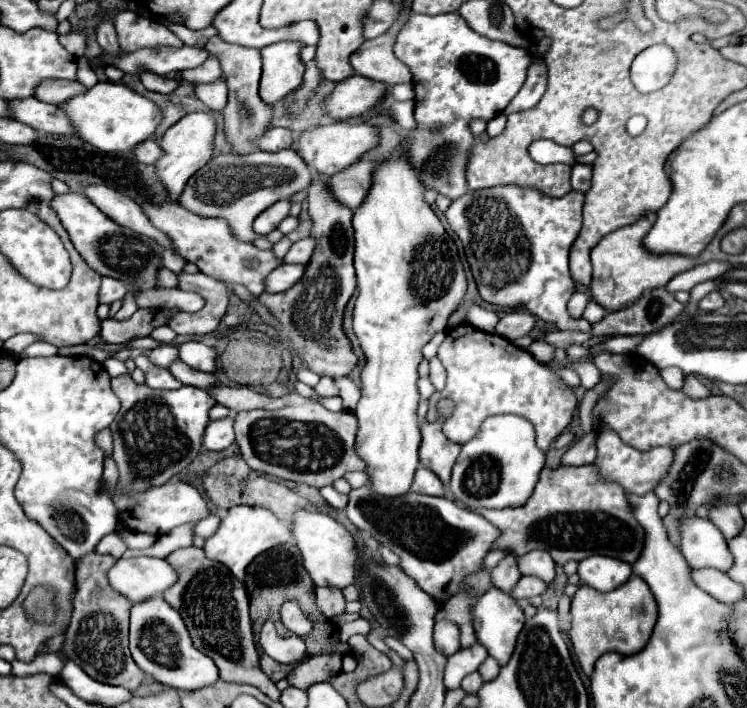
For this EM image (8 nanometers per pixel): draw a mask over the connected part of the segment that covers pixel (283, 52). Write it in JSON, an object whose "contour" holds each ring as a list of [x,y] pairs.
{"contour":[[[280,41],[264,47],[262,55],[262,79],[260,79],[260,97],[274,105],[284,99],[292,89],[302,83],[304,61],[300,59],[302,43],[296,41]]]}

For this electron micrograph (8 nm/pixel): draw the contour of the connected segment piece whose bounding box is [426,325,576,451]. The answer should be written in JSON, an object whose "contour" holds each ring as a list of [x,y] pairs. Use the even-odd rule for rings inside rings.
{"contour":[[[458,325],[452,329],[438,349],[438,357],[448,371],[448,381],[442,393],[430,397],[430,409],[426,419],[438,419],[438,401],[452,399],[454,411],[444,419],[442,431],[454,443],[466,443],[474,437],[478,427],[488,415],[514,413],[526,417],[536,429],[536,443],[542,451],[548,451],[550,443],[566,429],[576,409],[574,393],[562,389],[554,369],[536,361],[528,351],[512,345],[508,339],[478,331],[470,325]]]}

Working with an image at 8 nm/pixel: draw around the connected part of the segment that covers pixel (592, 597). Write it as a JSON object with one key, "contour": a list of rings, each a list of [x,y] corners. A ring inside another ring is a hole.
{"contour":[[[632,575],[624,585],[608,593],[600,593],[598,589],[582,585],[572,599],[570,613],[572,613],[570,639],[582,671],[590,677],[594,671],[594,663],[600,655],[608,651],[634,655],[646,647],[658,619],[658,605],[648,583],[644,583],[638,575]]]}

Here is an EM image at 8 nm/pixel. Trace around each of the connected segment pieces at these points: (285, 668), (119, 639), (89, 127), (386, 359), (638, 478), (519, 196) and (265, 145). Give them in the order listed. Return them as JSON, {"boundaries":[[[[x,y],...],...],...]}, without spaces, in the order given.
{"boundaries":[[[[256,643],[256,645],[258,645],[258,653],[260,653],[260,665],[262,665],[262,671],[264,671],[272,681],[280,681],[280,679],[284,679],[284,677],[292,671],[292,665],[282,665],[282,663],[270,659],[270,657],[262,651],[260,643]]],[[[96,551],[76,561],[74,613],[70,627],[64,635],[62,657],[74,661],[78,667],[82,667],[90,677],[94,677],[100,683],[122,685],[130,691],[136,691],[144,683],[146,675],[134,663],[128,649],[128,619],[130,619],[130,607],[134,603],[128,601],[124,595],[114,593],[114,589],[110,587],[106,571],[114,563],[116,563],[114,557],[100,555]]],[[[110,81],[96,83],[84,95],[78,95],[64,103],[62,109],[70,117],[76,135],[104,153],[132,151],[138,143],[152,139],[158,123],[162,121],[162,111],[154,101],[146,99],[144,95],[132,91],[126,85]]],[[[372,117],[370,123],[380,127],[380,145],[368,151],[368,155],[364,157],[380,159],[380,165],[374,173],[374,181],[366,201],[354,211],[352,219],[356,237],[354,269],[358,277],[358,297],[352,313],[352,327],[366,357],[366,365],[360,375],[362,397],[354,411],[360,421],[356,435],[356,453],[368,463],[366,473],[370,475],[370,487],[376,493],[394,497],[410,491],[414,471],[418,469],[420,421],[416,409],[420,393],[416,381],[418,365],[422,361],[422,347],[438,329],[446,329],[448,317],[462,303],[462,297],[466,293],[466,275],[454,241],[446,235],[440,219],[424,201],[424,187],[420,185],[418,175],[414,173],[412,165],[398,153],[400,143],[404,143],[406,135],[390,117]]],[[[612,429],[598,431],[596,445],[598,445],[598,457],[594,463],[598,465],[600,475],[606,477],[608,481],[620,483],[628,493],[638,493],[638,495],[654,491],[654,487],[658,485],[656,481],[660,481],[666,475],[674,455],[672,447],[654,447],[650,451],[638,451],[634,447],[628,447]]],[[[514,185],[468,191],[456,201],[452,201],[452,205],[446,211],[446,221],[464,245],[464,253],[468,257],[472,275],[476,279],[480,297],[486,303],[498,307],[526,309],[538,319],[556,323],[560,329],[588,331],[590,329],[588,321],[576,321],[566,311],[566,303],[576,291],[576,283],[570,277],[568,269],[568,253],[582,227],[582,205],[584,205],[584,195],[576,191],[570,191],[568,195],[554,199],[540,195],[534,189],[522,189]]],[[[272,127],[268,129],[260,141],[258,141],[258,147],[262,151],[268,151],[268,153],[276,153],[276,151],[282,151],[282,149],[288,149],[292,147],[296,135],[290,131],[290,129],[282,129],[282,127]]]]}

